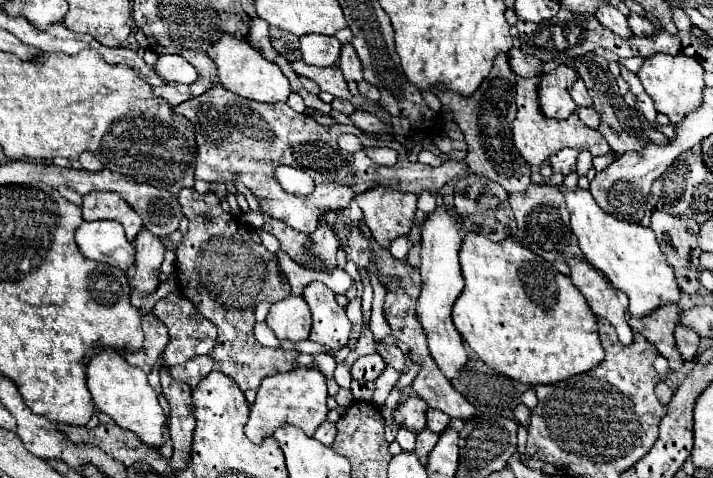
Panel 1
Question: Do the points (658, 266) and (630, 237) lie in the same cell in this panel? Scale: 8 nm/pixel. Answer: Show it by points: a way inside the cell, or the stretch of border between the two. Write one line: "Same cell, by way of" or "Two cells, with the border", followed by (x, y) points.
Same cell, by way of (643, 253)

